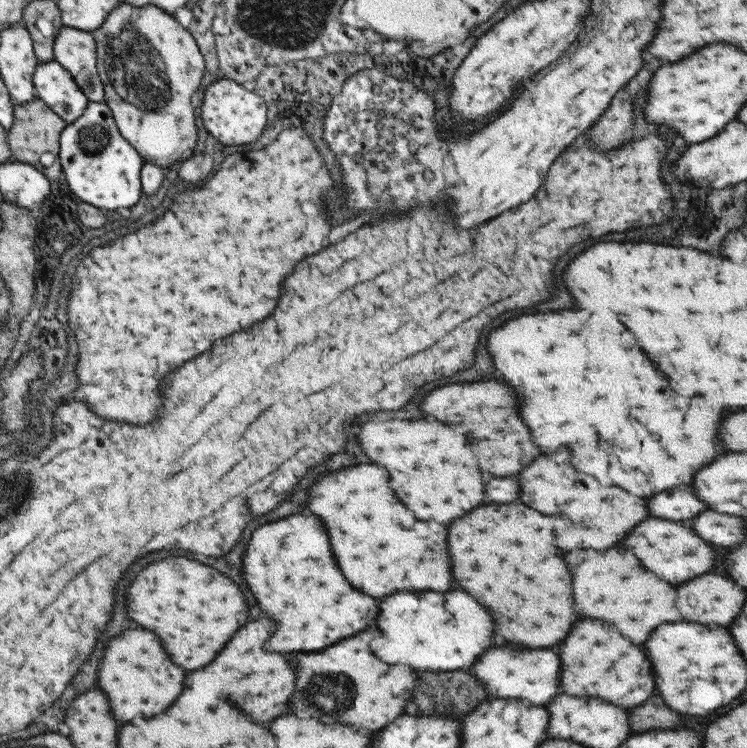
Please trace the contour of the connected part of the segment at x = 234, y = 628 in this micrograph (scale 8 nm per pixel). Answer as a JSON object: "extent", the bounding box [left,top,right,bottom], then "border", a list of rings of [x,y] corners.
{"extent":[128,558,248,670],"border":[[[166,558],[156,564],[150,564],[144,568],[134,582],[130,584],[128,590],[128,616],[136,622],[140,622],[144,628],[156,632],[162,642],[166,644],[166,650],[170,652],[170,658],[186,668],[186,670],[196,670],[202,666],[208,666],[218,652],[230,642],[230,638],[248,622],[248,602],[244,592],[234,584],[232,578],[224,576],[222,572],[200,564],[196,560],[188,558]]]}

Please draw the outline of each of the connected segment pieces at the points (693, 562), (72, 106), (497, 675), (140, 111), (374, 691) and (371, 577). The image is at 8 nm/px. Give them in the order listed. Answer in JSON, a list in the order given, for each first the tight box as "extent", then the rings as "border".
[{"extent":[622,516,718,584],"border":[[[652,516],[641,522],[642,524],[636,524],[634,532],[622,544],[628,544],[632,548],[632,552],[640,558],[640,562],[648,570],[652,570],[656,576],[664,578],[666,582],[680,584],[684,580],[690,580],[690,578],[702,576],[706,572],[712,572],[716,568],[718,550],[706,540],[702,540],[692,527],[688,528],[684,524],[678,524],[676,521]]]},{"extent":[34,60,89,124],"border":[[[55,60],[39,62],[34,70],[36,97],[43,100],[67,124],[82,116],[89,100],[74,77]]]},{"extent":[470,648,562,706],"border":[[[492,648],[482,656],[474,668],[470,668],[476,679],[484,683],[492,698],[523,700],[532,705],[545,706],[554,696],[560,694],[560,670],[562,662],[552,650],[510,650],[510,648]]]},{"extent":[92,2,205,168],"border":[[[128,2],[118,4],[105,24],[92,32],[97,40],[97,69],[104,87],[104,102],[118,125],[118,131],[139,152],[140,156],[161,168],[192,158],[197,152],[198,126],[192,96],[198,92],[204,76],[205,60],[195,38],[168,12],[158,6],[136,8]]]},{"extent":[290,629,418,732],"border":[[[378,629],[366,630],[316,654],[294,654],[292,660],[298,664],[298,682],[290,702],[290,714],[318,720],[324,718],[326,724],[344,722],[356,728],[368,728],[371,732],[378,732],[404,716],[405,709],[413,702],[412,690],[418,682],[418,670],[400,663],[390,665],[372,656],[369,645],[377,637]]]},{"extent":[308,466,454,596],"border":[[[350,466],[338,472],[332,472],[320,478],[310,488],[308,508],[312,514],[320,516],[330,532],[330,540],[334,544],[334,554],[338,556],[338,564],[358,590],[370,596],[388,596],[402,590],[432,590],[432,592],[448,592],[454,586],[454,574],[448,554],[448,528],[436,522],[420,522],[414,514],[396,498],[390,488],[390,472],[380,466]]]}]

